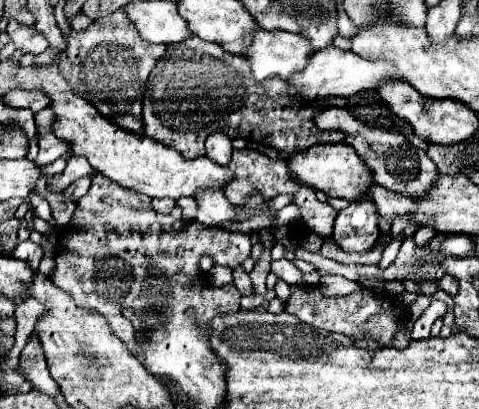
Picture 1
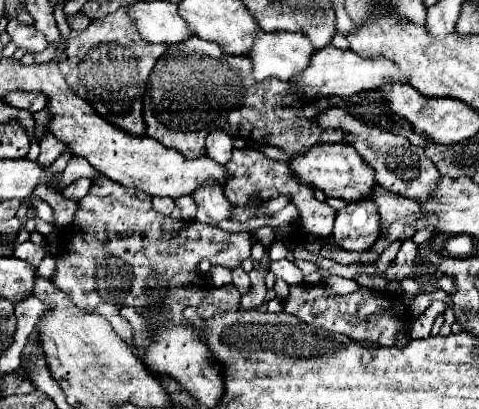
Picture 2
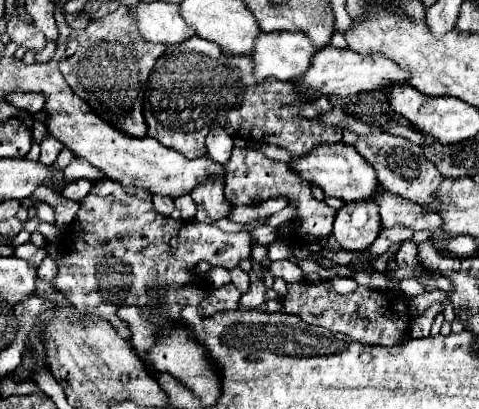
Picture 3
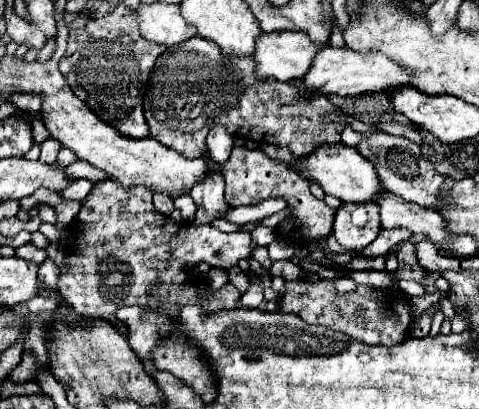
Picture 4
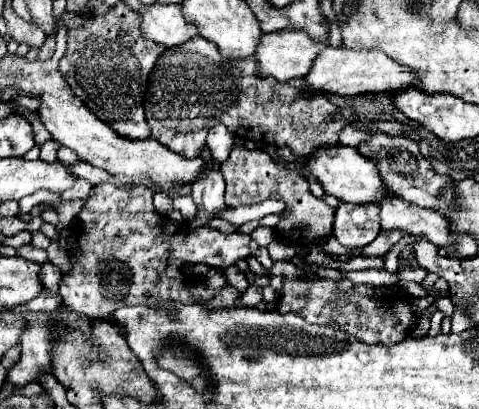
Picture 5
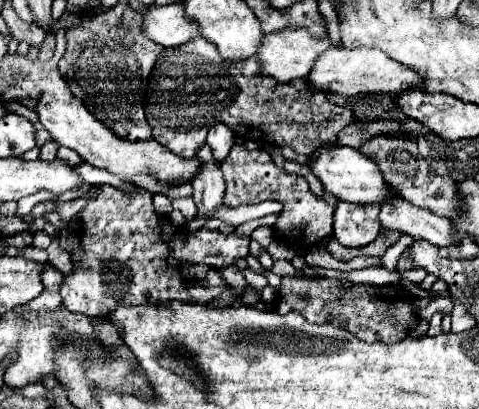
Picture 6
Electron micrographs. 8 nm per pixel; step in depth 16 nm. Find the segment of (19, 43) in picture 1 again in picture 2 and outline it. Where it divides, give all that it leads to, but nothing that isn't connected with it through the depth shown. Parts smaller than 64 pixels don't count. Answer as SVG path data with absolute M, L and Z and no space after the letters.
M16 18L8 22L8 36L16 44L16 48L22 48L24 52L32 52L32 54L38 54L48 46L44 36L40 36L40 32L34 26L20 24Z

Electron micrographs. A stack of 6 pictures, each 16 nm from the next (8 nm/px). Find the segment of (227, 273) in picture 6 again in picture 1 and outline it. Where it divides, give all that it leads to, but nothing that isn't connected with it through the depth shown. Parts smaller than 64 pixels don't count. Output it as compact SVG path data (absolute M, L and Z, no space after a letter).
M236 268L236 270L234 270L234 284L236 284L236 288L240 290L242 296L248 296L248 294L254 292L252 280L250 280L250 276L244 272L244 268Z

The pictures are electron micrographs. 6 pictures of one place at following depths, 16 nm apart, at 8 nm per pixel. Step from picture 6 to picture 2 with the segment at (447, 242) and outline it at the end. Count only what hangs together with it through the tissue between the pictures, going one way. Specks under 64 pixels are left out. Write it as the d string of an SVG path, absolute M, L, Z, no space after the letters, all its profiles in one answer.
M374 186L372 188L372 200L376 202L378 210L380 210L380 216L382 220L390 226L394 224L396 220L402 220L404 224L410 224L414 226L416 230L422 230L422 228L430 228L432 232L436 232L436 218L428 218L428 220L416 220L416 214L418 214L418 204L400 196L400 194L394 194L394 192L388 192L386 188L382 186Z

